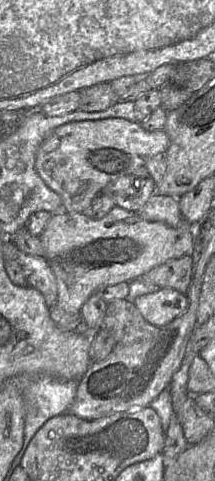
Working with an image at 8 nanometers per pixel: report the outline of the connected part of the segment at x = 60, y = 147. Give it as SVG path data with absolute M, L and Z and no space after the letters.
M104 118L66 123L54 129L38 148L35 169L45 184L60 195L62 211L83 213L102 189L117 178L145 166L157 154L166 152L170 138L164 129L147 131L140 123L124 118Z

